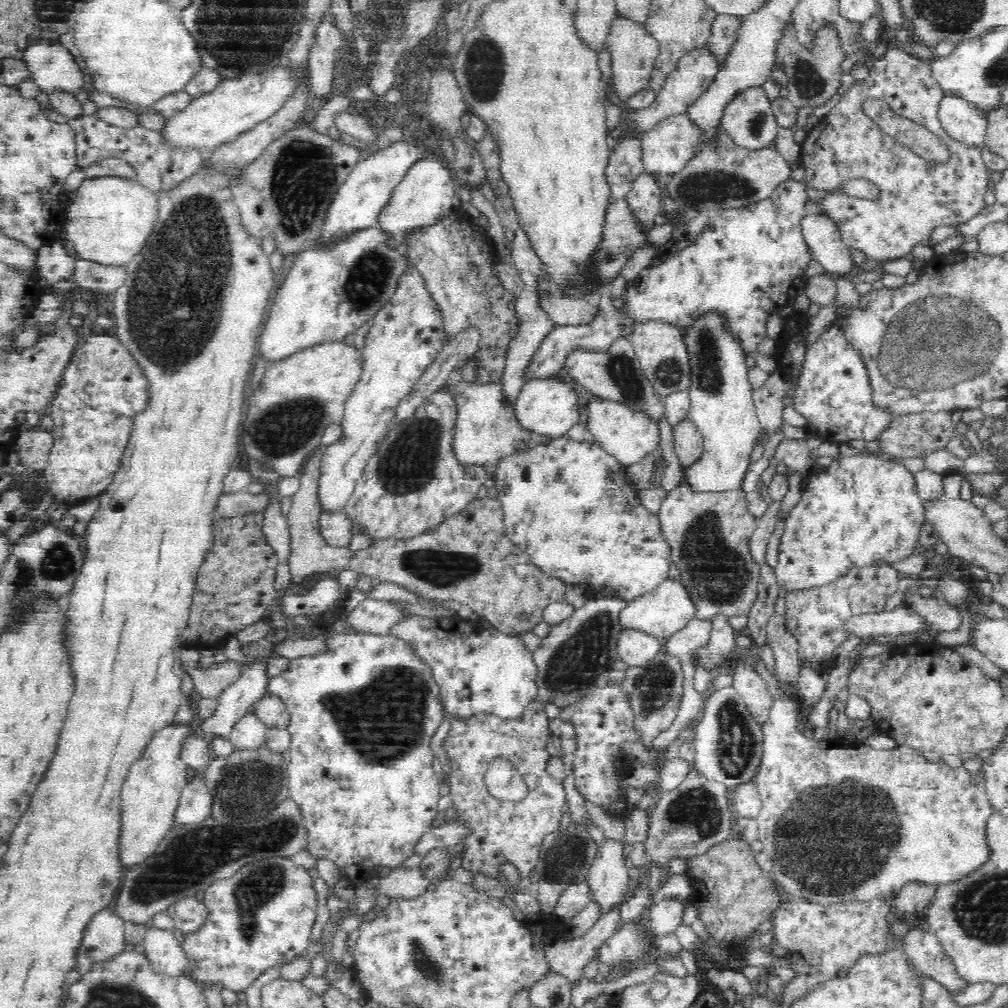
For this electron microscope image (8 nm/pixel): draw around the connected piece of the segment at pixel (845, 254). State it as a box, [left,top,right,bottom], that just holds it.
[801,215,852,277]

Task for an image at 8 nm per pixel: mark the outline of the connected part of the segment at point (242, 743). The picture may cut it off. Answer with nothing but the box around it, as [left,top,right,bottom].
[229,712,268,750]

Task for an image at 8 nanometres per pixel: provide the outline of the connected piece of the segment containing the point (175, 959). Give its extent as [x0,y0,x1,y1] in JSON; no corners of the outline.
[143,927,189,976]

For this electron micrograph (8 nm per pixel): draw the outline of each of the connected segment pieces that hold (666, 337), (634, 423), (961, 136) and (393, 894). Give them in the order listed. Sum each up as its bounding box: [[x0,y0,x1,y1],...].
[[628,321,691,397],[586,397,660,466],[937,95,987,146],[375,867,431,898]]

